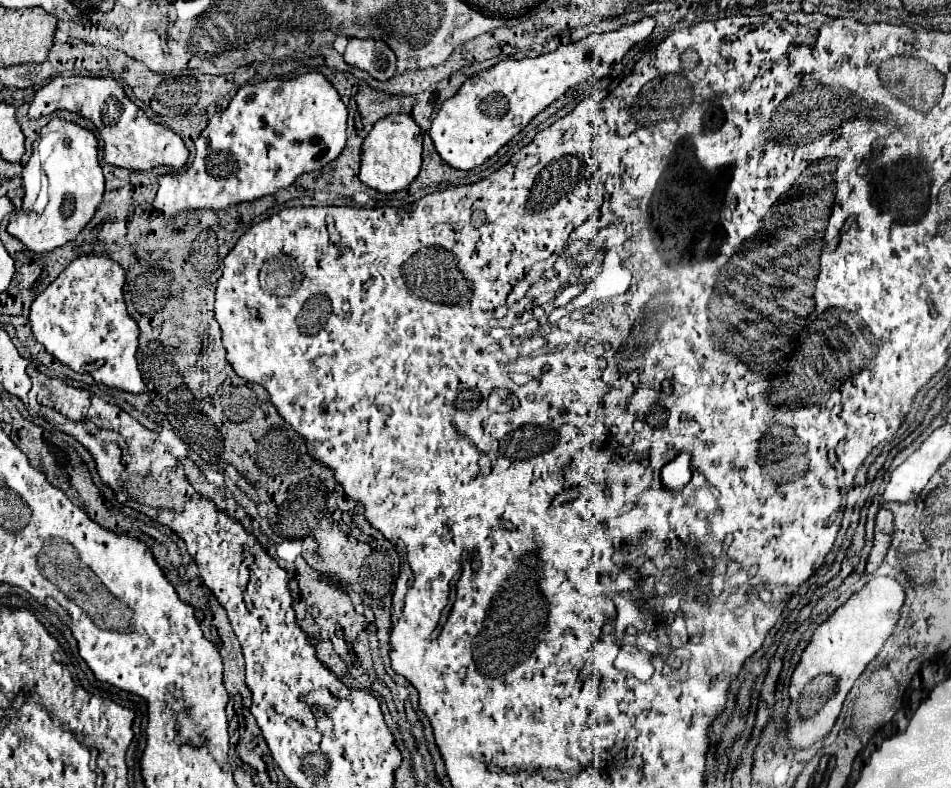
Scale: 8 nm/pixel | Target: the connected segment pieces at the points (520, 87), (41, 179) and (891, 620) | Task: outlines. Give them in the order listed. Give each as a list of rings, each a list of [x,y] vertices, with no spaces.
[[[642,18],[630,26],[606,34],[592,34],[578,42],[560,44],[554,52],[540,54],[536,58],[502,60],[488,70],[472,74],[462,88],[444,102],[438,116],[432,122],[430,138],[436,152],[446,164],[458,170],[472,170],[492,158],[506,142],[510,142],[530,120],[546,110],[554,100],[566,94],[568,88],[588,80],[604,78],[614,62],[620,62],[626,52],[648,38],[654,30],[654,18]]]
[[[52,118],[40,132],[40,138],[34,142],[32,156],[22,172],[22,186],[24,186],[24,204],[18,214],[14,214],[8,222],[8,232],[16,236],[28,250],[32,252],[50,252],[66,242],[74,240],[86,224],[92,220],[94,212],[102,204],[104,196],[104,174],[98,164],[98,140],[86,128],[80,128],[74,122]]]
[[[878,576],[814,632],[808,648],[802,652],[790,684],[792,704],[786,722],[794,748],[808,748],[832,730],[854,680],[864,672],[864,666],[878,656],[886,640],[896,630],[904,600],[906,586],[902,580],[896,576]]]

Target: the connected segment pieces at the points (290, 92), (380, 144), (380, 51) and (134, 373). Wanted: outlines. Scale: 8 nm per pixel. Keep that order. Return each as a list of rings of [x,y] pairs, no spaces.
[[[320,72],[292,80],[268,80],[244,86],[230,100],[228,108],[214,114],[196,140],[196,158],[180,176],[160,176],[160,190],[154,208],[168,220],[184,210],[228,210],[240,202],[252,202],[280,188],[288,188],[300,174],[314,172],[338,158],[346,146],[346,106],[334,86]]]
[[[390,114],[374,124],[362,144],[360,180],[378,192],[400,192],[418,176],[422,164],[422,132],[408,114]]]
[[[350,38],[344,50],[344,60],[376,80],[388,80],[396,72],[396,56],[384,42],[358,42],[358,38]]]
[[[80,256],[76,258],[42,294],[36,296],[30,308],[30,324],[34,338],[46,348],[48,354],[52,354],[62,364],[70,366],[76,372],[86,372],[84,366],[88,364],[100,364],[98,366],[98,382],[106,384],[110,388],[118,388],[130,394],[146,394],[146,384],[142,382],[138,362],[136,362],[136,350],[138,350],[138,324],[132,320],[126,312],[124,296],[124,272],[122,268],[110,260],[108,256]]]

